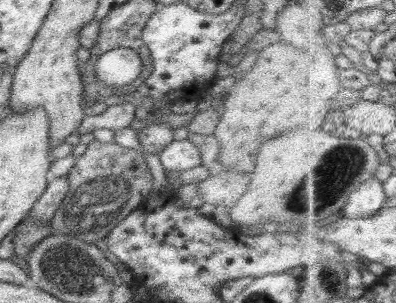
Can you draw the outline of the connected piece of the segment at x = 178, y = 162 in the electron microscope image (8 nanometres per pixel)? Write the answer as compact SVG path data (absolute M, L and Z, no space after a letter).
M173 140L158 154L160 163L165 170L183 172L195 166L201 166L201 153L189 140Z

